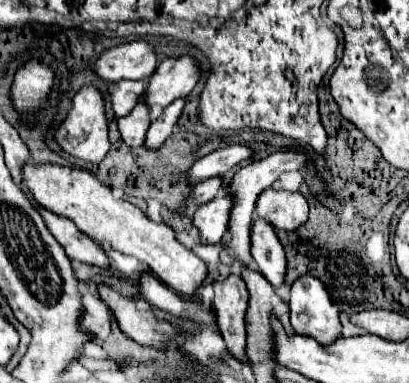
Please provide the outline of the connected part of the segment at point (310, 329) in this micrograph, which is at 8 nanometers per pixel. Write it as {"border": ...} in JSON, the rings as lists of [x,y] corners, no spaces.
{"border":[[[305,274],[293,282],[289,308],[295,332],[315,336],[321,344],[331,344],[341,334],[339,304],[315,276]]]}

